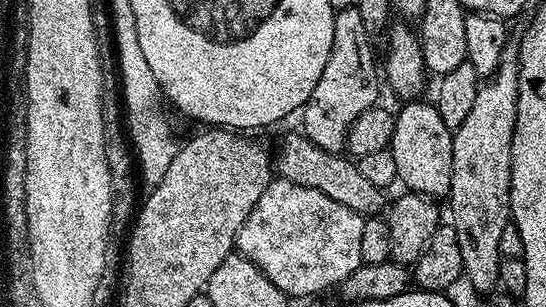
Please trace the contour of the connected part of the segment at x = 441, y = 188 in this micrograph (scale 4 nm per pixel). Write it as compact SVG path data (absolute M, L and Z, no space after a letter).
M409 101L404 104L402 111L396 112L394 121L394 135L391 150L395 157L395 169L397 178L403 184L406 183L408 190L415 195L426 197L448 196L452 188L452 145L454 132L443 125L443 117L439 117L436 106L432 102L421 103L422 101Z

